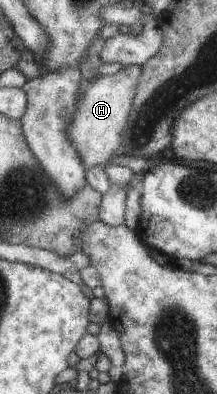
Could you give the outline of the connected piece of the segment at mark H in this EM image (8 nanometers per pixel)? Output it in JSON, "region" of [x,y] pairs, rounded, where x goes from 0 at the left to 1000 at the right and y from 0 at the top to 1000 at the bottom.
{"region":[[[567,168],[525,190],[433,195],[350,251],[350,282],[332,287],[313,322],[295,327],[295,348],[313,348],[313,358],[332,363],[387,429],[488,419],[525,381],[562,365],[562,327],[590,302],[641,193],[645,168]]]}

